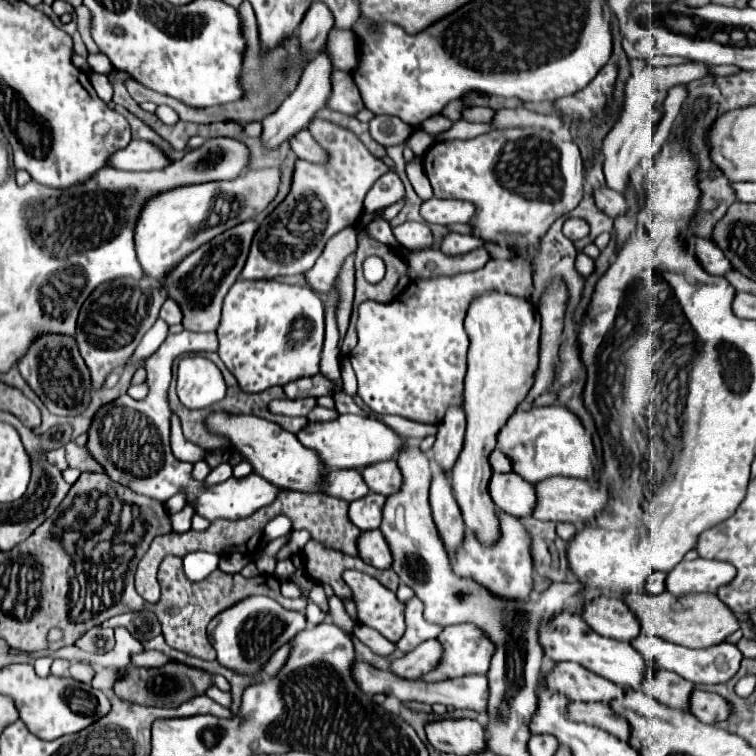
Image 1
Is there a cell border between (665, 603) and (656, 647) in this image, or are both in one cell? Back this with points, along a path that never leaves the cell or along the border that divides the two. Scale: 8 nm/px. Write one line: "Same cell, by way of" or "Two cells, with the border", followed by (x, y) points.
Two cells, with the border (642, 634), (659, 636), (659, 638), (663, 638), (667, 642), (692, 649), (715, 647), (717, 644), (722, 644), (725, 641)

